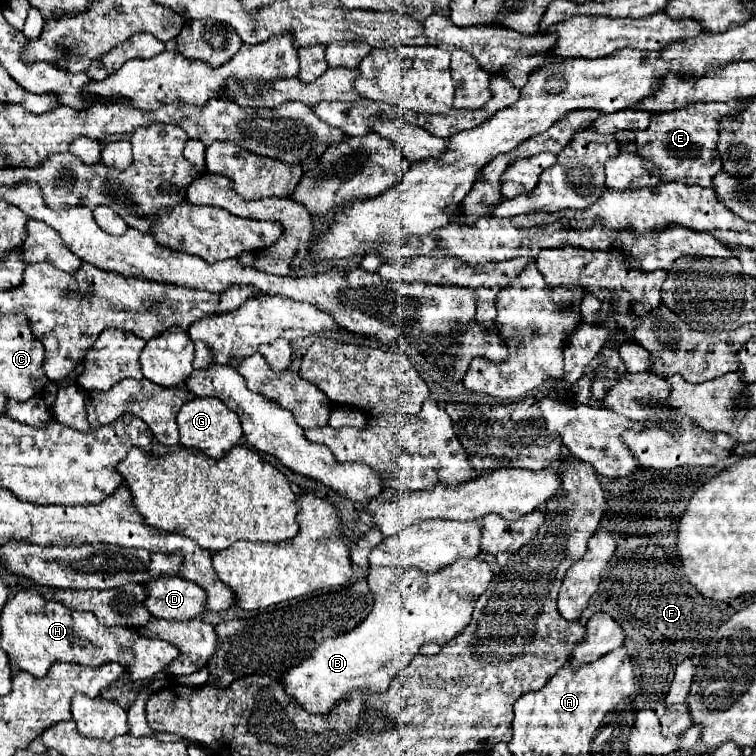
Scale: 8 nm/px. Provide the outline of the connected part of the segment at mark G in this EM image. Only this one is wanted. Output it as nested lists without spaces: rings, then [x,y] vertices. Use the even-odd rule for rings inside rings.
[[[195,398],[185,402],[177,414],[177,426],[179,426],[181,446],[199,450],[213,460],[223,458],[227,450],[233,448],[243,436],[239,416],[233,410],[229,410],[223,402],[219,402],[219,398]]]

